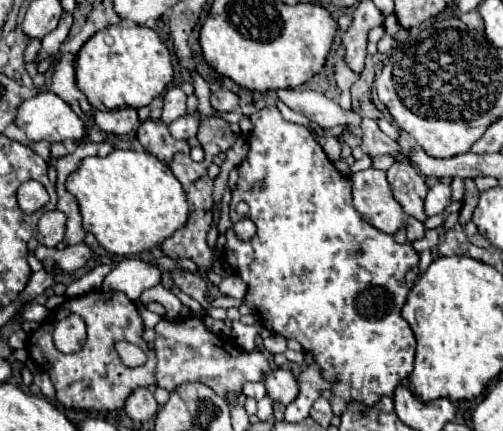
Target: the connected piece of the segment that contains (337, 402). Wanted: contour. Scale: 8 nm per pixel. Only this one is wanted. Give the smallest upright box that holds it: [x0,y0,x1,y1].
[224,107,418,415]

